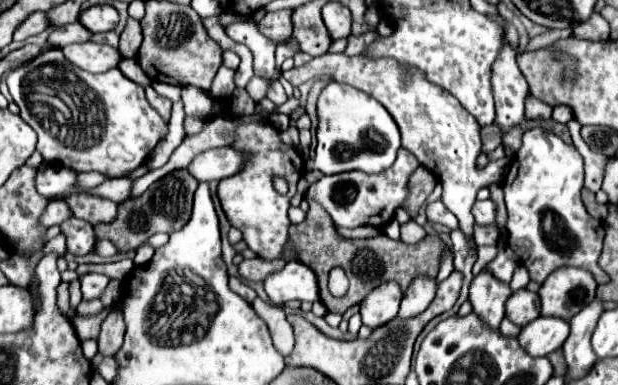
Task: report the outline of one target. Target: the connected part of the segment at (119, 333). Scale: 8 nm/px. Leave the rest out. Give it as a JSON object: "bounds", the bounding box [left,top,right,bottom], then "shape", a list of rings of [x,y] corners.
{"bounds":[98,312,126,356],"shape":[[[110,312],[110,316],[102,322],[102,330],[98,338],[98,346],[100,346],[98,352],[104,356],[114,356],[114,352],[118,352],[118,348],[124,342],[124,334],[126,334],[126,326],[124,326],[122,314]]]}

